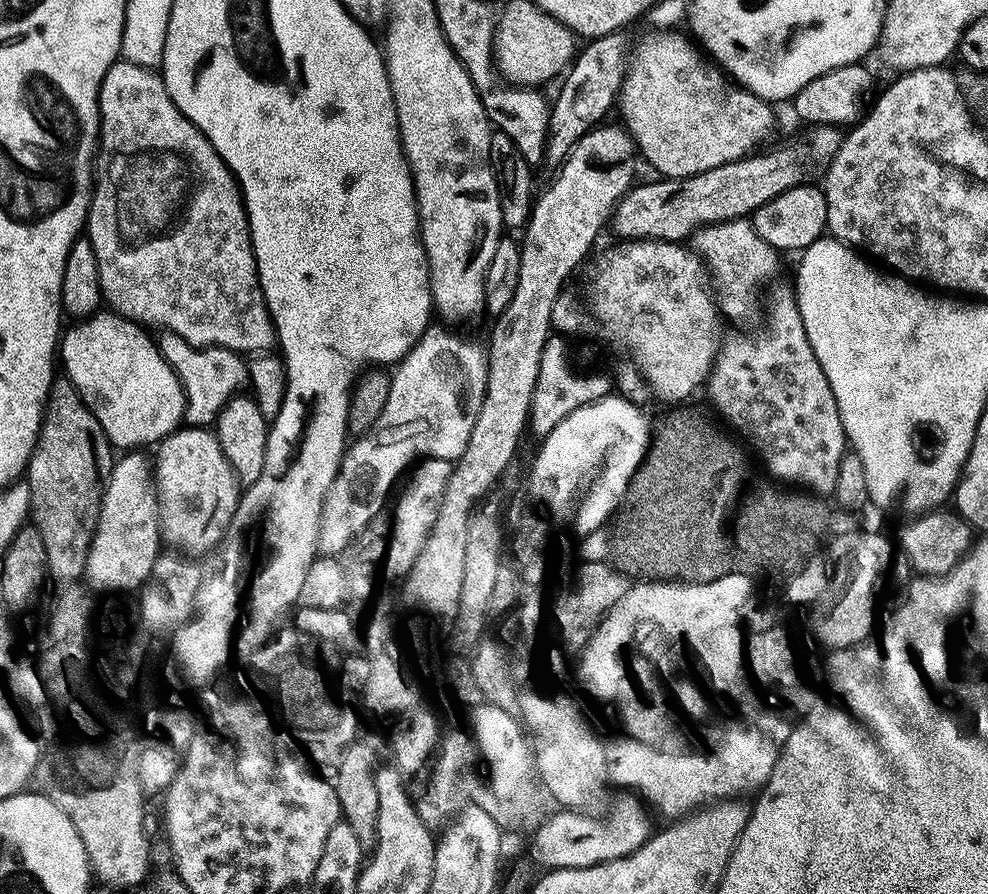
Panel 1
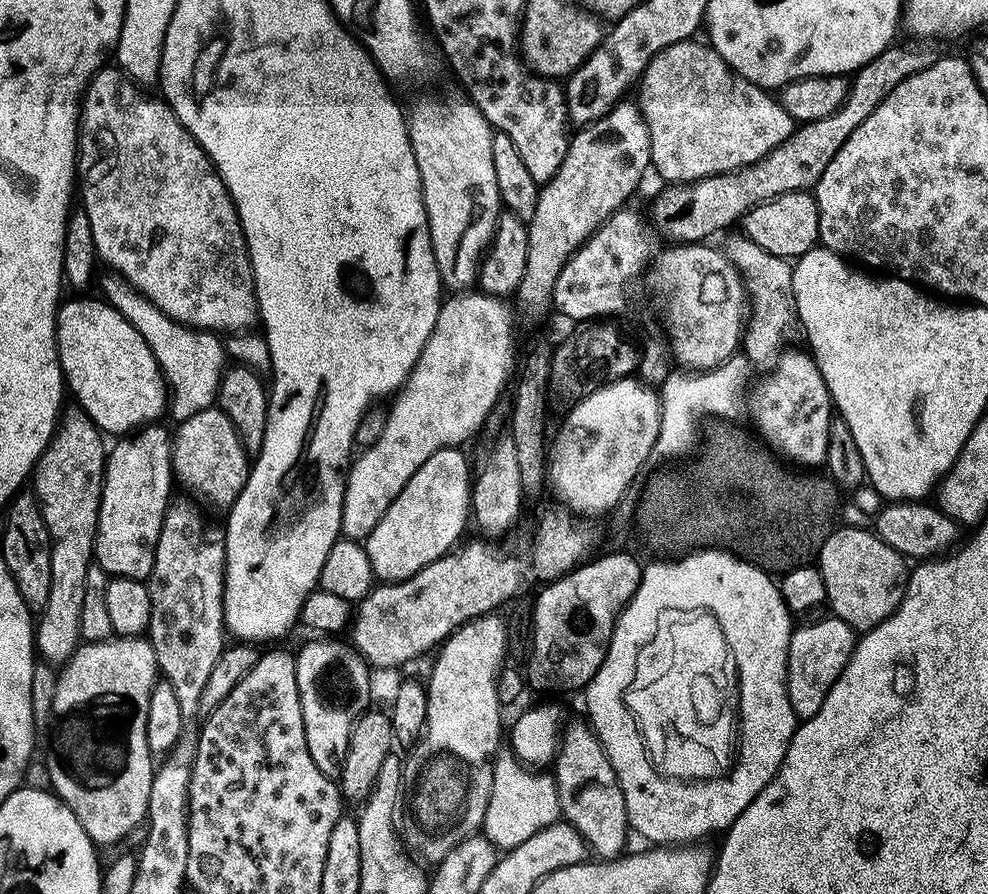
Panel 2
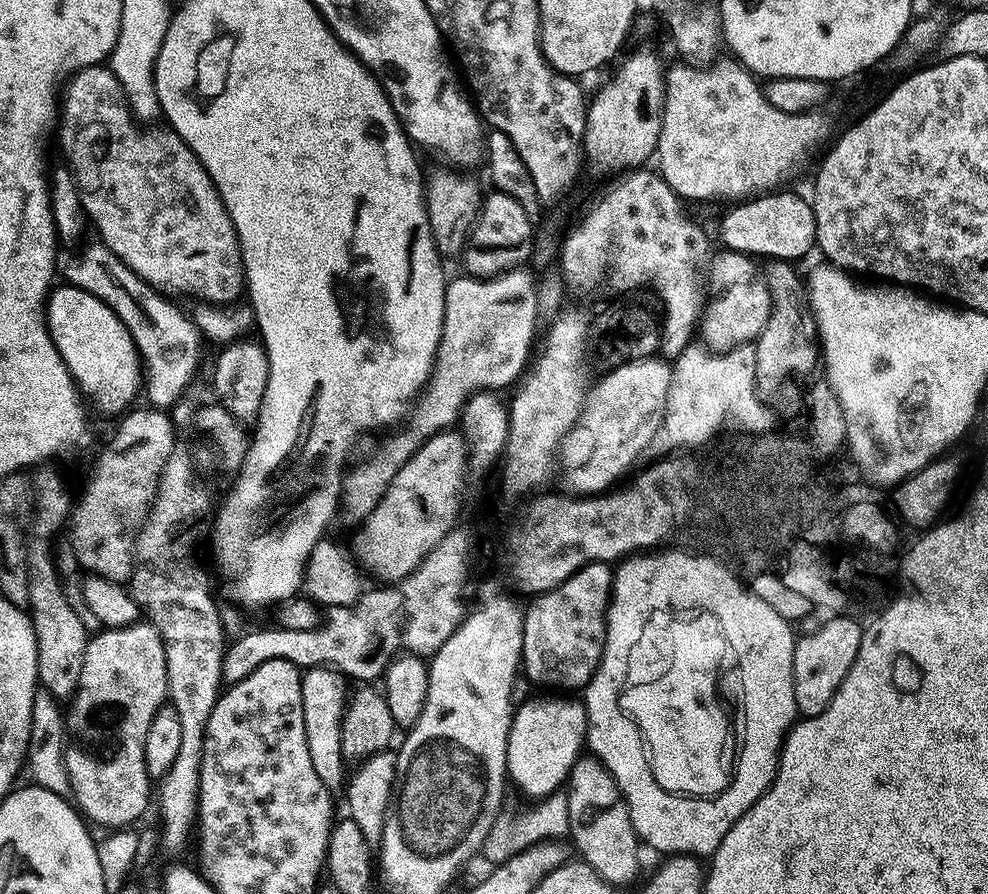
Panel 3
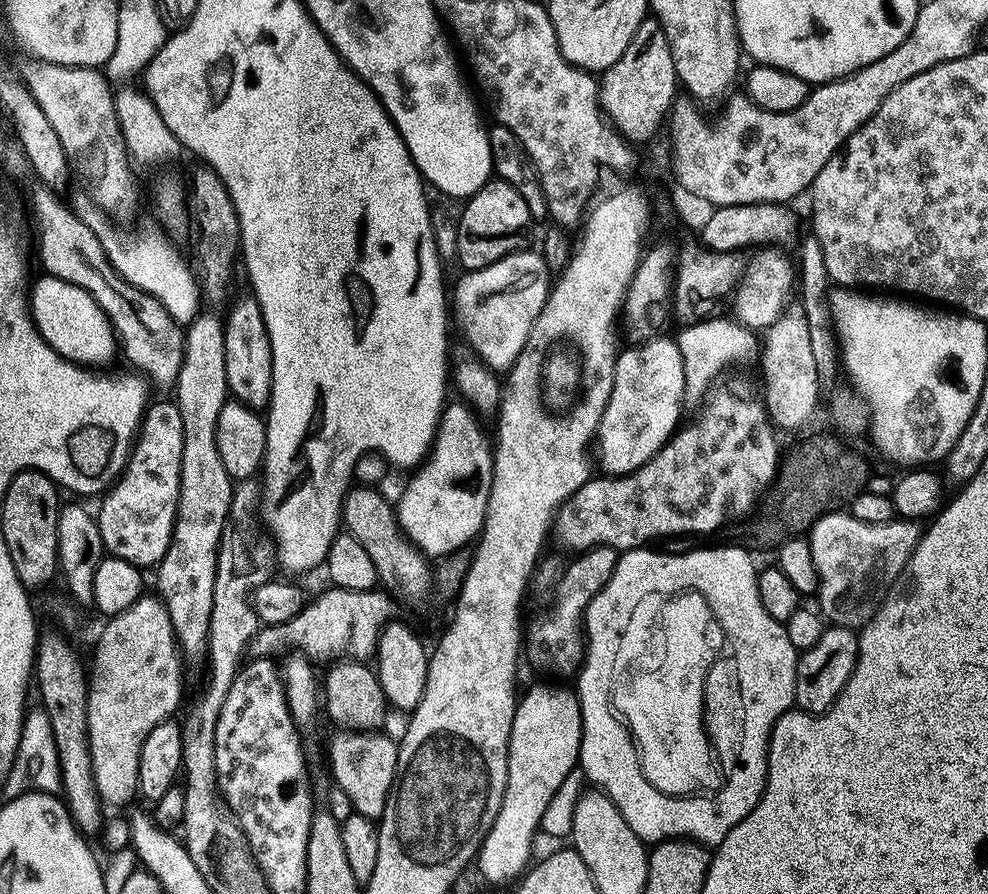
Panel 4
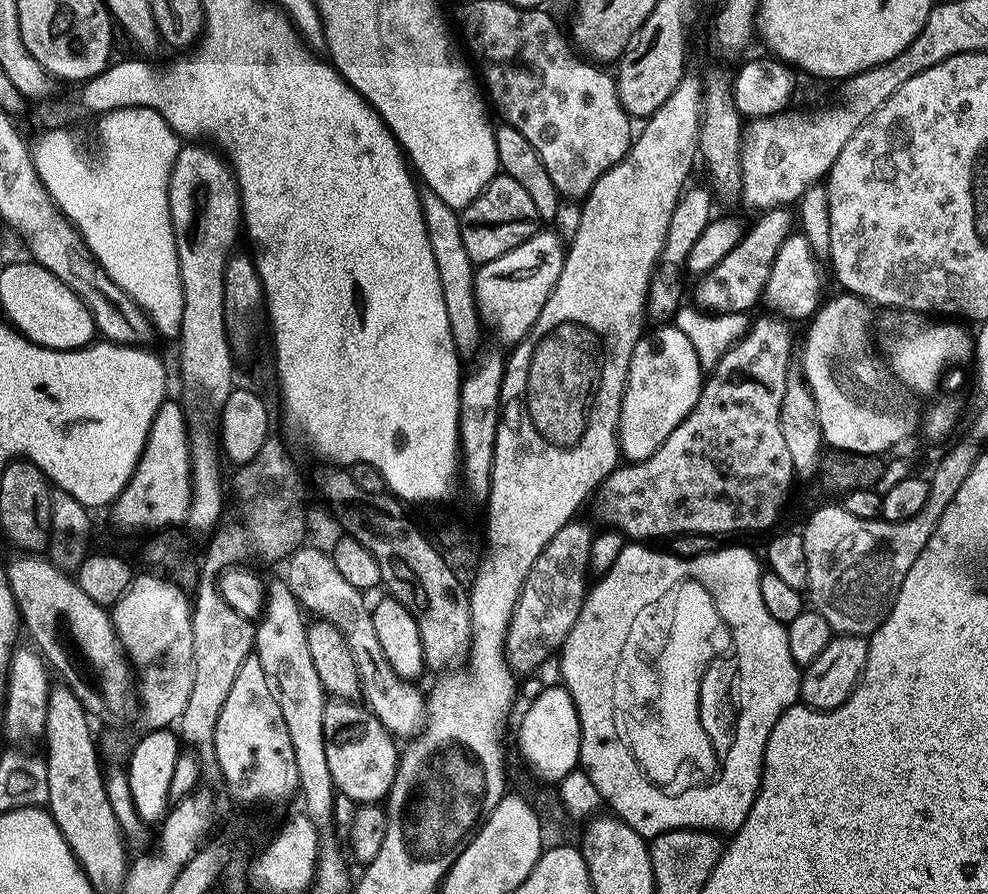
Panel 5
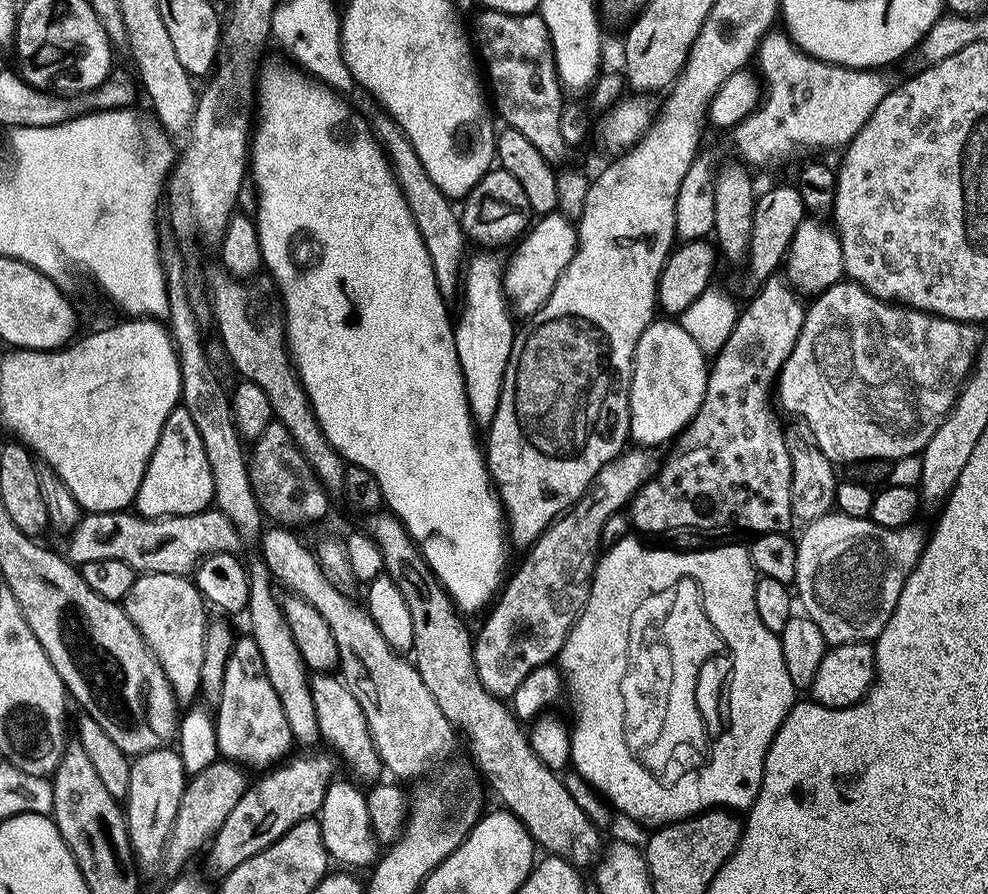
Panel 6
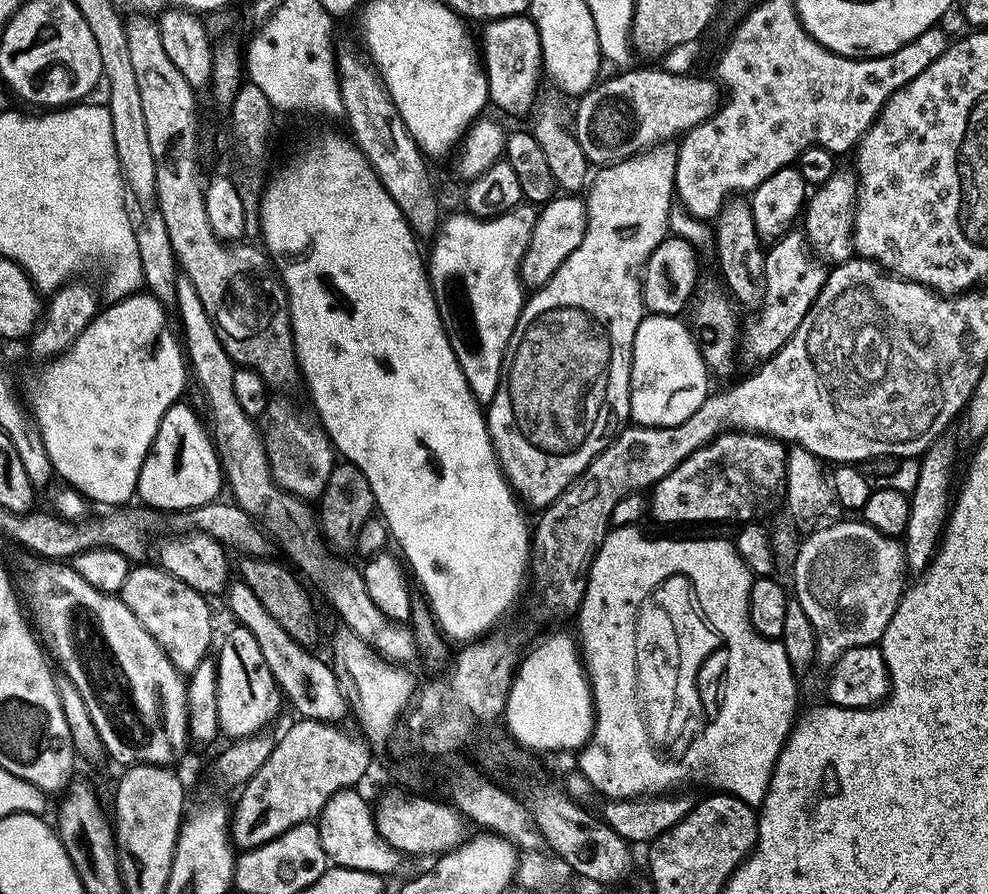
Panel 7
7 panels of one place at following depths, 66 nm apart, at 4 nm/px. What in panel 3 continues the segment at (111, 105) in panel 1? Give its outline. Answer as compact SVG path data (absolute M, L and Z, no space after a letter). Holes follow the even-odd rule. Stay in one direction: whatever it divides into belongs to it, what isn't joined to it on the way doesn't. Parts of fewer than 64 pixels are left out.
M103 63L91 68L82 68L67 81L62 92L62 111L58 116L60 144L64 147L67 167L76 177L77 188L87 189L88 180L96 180L96 188L81 191L80 201L84 215L96 227L101 241L157 292L172 298L193 296L204 300L208 306L232 306L239 296L246 292L244 259L240 253L240 239L234 230L234 222L214 186L210 174L198 162L194 150L182 142L182 138L171 128L141 126L134 119L124 88L118 82L115 72ZM147 216L160 216L160 224L144 225ZM179 216L185 216L190 223L183 228L172 224Z

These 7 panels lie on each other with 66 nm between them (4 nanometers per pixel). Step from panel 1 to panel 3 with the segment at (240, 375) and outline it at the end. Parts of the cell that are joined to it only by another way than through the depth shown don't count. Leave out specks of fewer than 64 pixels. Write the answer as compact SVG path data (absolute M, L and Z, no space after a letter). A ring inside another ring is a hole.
M103 242L95 243L88 245L85 243L79 249L81 252L77 256L72 256L65 262L64 276L68 279L65 281L71 287L81 288L90 294L94 294L103 304L110 306L110 310L114 310L114 314L118 314L118 318L122 318L122 326L126 326L126 330L130 332L130 338L134 338L134 346L140 355L142 376L146 381L146 396L148 392L147 403L154 408L172 410L172 407L183 398L184 391L191 386L192 379L195 378L196 371L200 368L200 355L204 352L204 343L206 344L205 337L202 335L195 319L191 315L187 316L176 305L179 303L173 302L165 293L157 292L152 285L147 284L138 274L134 274L134 270L130 270L128 265L122 263L108 249L107 244Z

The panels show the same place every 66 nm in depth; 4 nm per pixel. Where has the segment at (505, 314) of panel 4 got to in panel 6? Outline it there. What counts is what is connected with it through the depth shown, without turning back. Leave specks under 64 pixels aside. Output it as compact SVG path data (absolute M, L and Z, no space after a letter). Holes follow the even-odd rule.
M561 214L541 215L519 241L516 253L503 265L504 295L517 317L533 316L550 298L558 278L568 268L578 243L578 228L571 219Z

